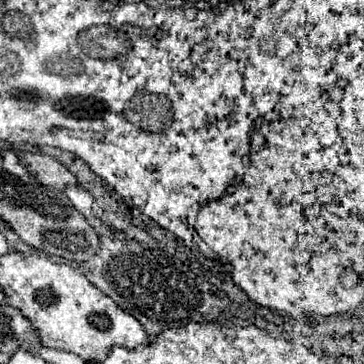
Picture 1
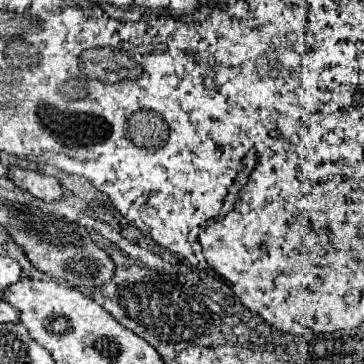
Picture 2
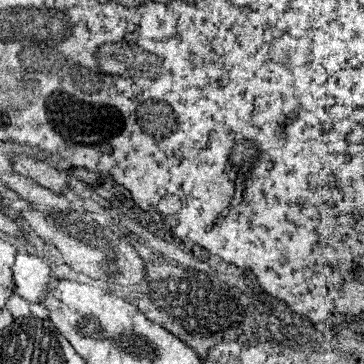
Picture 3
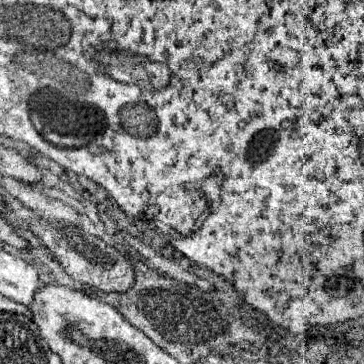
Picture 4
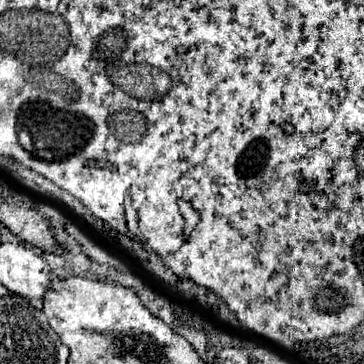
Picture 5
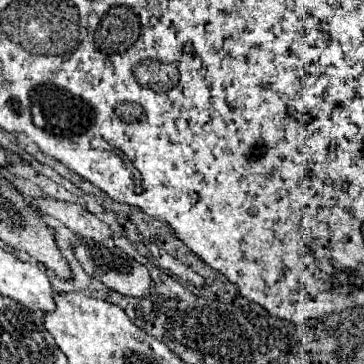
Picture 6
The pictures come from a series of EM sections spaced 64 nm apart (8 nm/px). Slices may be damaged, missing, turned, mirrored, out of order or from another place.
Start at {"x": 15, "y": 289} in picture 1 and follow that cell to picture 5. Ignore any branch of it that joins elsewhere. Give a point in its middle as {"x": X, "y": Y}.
{"x": 124, "y": 354}

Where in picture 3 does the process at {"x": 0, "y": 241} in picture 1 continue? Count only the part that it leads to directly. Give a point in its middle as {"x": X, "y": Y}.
{"x": 31, "y": 275}

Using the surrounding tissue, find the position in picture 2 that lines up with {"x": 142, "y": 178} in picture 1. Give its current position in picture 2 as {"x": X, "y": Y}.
{"x": 145, "y": 200}

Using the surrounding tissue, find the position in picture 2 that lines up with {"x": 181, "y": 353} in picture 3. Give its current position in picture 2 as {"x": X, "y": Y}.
{"x": 156, "y": 360}

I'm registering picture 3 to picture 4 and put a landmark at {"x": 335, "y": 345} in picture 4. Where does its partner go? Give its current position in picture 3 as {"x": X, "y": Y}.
{"x": 359, "y": 330}

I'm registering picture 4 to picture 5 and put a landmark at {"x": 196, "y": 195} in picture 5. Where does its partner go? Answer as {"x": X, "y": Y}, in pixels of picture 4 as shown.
{"x": 204, "y": 183}

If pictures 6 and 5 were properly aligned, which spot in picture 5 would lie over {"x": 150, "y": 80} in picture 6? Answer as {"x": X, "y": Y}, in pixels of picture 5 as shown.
{"x": 145, "y": 88}

